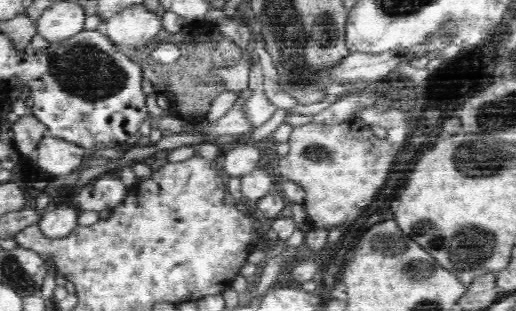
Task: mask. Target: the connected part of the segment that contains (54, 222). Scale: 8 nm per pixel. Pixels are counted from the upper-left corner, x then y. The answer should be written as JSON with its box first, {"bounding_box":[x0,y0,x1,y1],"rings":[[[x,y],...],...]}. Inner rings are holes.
{"bounding_box":[36,205,79,239],"rings":[[[58,205],[56,210],[45,211],[42,218],[38,220],[36,227],[45,237],[51,239],[64,238],[78,225],[78,215],[79,210],[75,205]]]}

